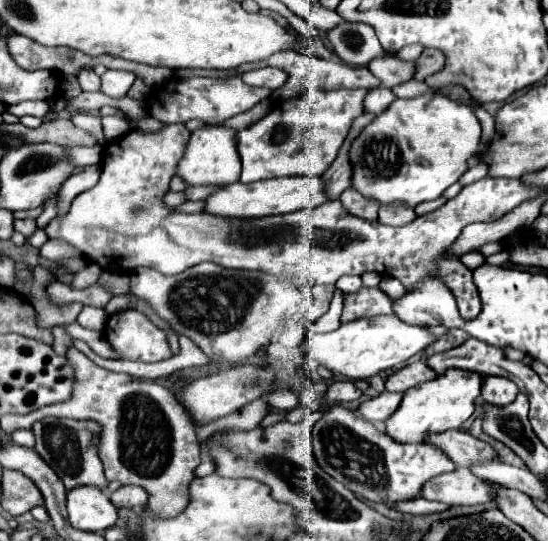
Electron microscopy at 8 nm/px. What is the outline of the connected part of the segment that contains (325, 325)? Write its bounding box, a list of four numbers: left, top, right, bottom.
[311,290,343,332]

